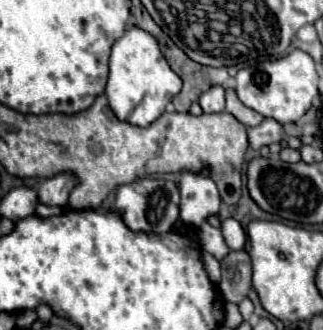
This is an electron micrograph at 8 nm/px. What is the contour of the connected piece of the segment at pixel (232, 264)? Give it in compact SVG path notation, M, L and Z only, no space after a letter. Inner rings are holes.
M232 251L222 261L222 281L218 285L224 301L240 303L250 291L252 265L246 251Z

